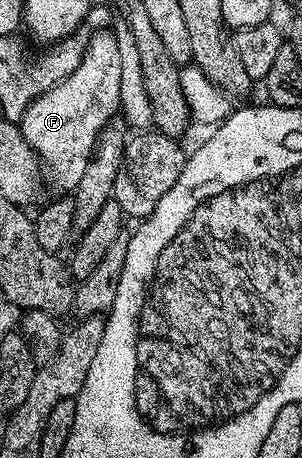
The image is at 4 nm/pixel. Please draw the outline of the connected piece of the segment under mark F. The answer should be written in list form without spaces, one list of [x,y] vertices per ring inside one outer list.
[[[95,32],[86,43],[84,58],[76,70],[55,86],[28,104],[27,111],[21,121],[21,129],[29,148],[33,148],[44,167],[51,169],[51,178],[60,186],[60,191],[74,191],[75,186],[85,176],[85,168],[89,168],[89,160],[93,156],[95,146],[99,142],[99,133],[105,129],[116,116],[121,96],[121,63],[117,50],[117,40],[111,32]]]

